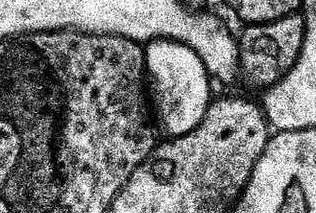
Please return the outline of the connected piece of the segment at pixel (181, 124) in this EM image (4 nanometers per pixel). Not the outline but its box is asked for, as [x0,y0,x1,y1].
[145,40,212,138]

